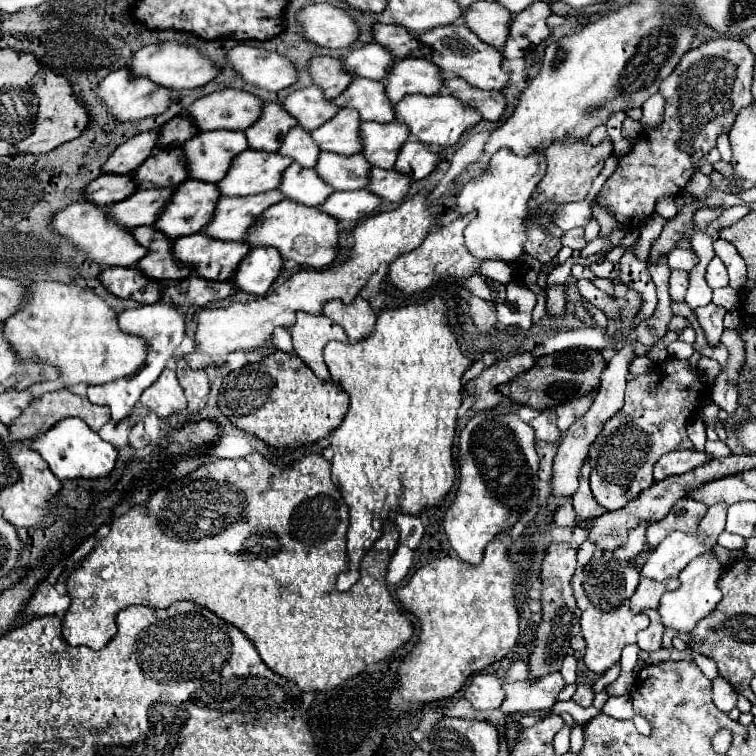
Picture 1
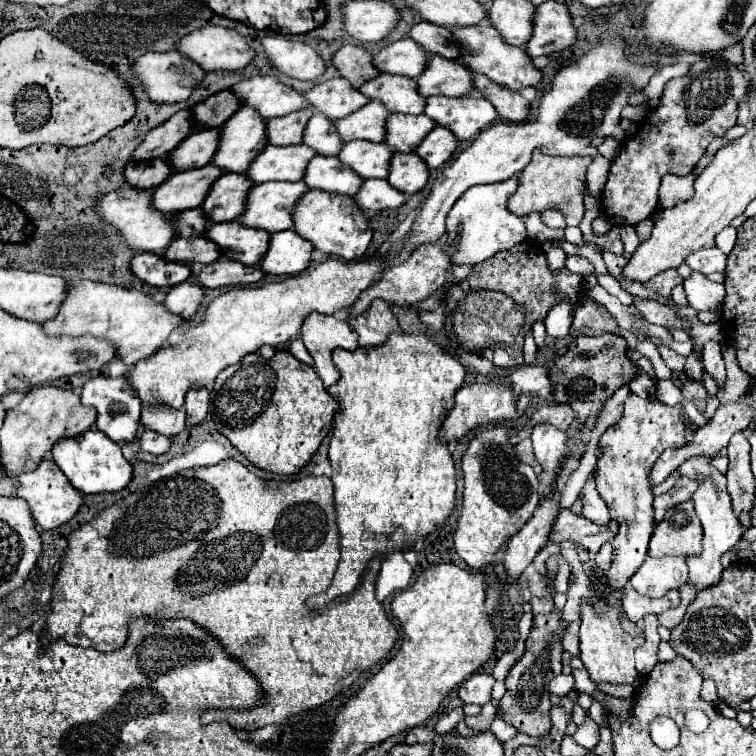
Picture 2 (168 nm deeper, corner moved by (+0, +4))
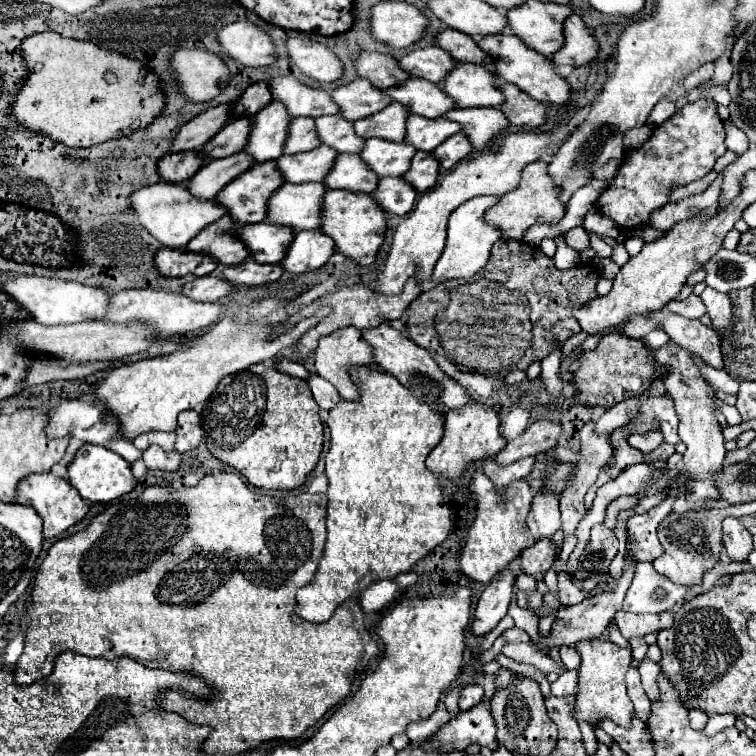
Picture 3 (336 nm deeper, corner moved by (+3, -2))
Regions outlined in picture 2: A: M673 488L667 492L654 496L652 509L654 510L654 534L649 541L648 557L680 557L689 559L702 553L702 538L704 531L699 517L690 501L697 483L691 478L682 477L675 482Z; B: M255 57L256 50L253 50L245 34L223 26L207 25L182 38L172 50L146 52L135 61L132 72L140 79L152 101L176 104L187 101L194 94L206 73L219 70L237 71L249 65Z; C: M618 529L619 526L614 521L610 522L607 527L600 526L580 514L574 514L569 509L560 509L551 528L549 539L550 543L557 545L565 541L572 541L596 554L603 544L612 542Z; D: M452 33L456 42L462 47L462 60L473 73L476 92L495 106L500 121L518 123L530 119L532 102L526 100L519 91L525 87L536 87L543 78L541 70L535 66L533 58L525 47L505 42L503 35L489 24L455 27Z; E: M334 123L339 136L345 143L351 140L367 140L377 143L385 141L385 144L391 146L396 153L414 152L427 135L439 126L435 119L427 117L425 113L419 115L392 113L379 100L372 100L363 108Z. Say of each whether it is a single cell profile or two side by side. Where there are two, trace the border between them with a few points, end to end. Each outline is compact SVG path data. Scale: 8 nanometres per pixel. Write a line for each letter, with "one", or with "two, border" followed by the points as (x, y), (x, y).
A: two, border (689, 501), (686, 500), (669, 508), (663, 518), (654, 525)
B: two, border (175, 48), (192, 58), (206, 72)
C: one
D: two, border (473, 73), (482, 73), (490, 79), (517, 91)
E: two, border (392, 113), (386, 120), (386, 136), (384, 140)

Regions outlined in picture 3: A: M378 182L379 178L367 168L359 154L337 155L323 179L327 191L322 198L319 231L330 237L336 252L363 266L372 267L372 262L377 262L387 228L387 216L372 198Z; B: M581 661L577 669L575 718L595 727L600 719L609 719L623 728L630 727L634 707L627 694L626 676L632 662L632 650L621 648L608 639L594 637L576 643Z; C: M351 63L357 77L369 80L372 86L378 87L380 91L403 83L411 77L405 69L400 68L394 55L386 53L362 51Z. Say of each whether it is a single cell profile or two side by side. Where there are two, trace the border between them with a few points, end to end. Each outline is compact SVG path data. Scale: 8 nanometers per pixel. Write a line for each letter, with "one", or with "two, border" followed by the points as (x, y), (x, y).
A: two, border (327, 189), (337, 188), (355, 193), (369, 193), (371, 195)
B: one
C: one

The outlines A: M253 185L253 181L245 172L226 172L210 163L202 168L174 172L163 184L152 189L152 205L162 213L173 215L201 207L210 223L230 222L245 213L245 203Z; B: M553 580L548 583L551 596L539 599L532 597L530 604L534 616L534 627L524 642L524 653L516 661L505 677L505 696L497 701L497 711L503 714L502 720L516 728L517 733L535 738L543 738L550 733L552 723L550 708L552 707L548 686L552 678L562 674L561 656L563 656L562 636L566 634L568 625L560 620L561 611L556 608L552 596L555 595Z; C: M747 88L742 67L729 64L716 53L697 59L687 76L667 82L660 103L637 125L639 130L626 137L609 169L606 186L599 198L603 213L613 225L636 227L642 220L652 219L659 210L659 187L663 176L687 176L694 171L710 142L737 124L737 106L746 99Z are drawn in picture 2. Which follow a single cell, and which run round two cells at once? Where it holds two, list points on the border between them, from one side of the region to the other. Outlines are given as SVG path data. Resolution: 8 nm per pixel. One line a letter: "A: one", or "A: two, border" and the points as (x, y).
A: two, border (226, 173), (209, 188), (201, 206)
B: one
C: one

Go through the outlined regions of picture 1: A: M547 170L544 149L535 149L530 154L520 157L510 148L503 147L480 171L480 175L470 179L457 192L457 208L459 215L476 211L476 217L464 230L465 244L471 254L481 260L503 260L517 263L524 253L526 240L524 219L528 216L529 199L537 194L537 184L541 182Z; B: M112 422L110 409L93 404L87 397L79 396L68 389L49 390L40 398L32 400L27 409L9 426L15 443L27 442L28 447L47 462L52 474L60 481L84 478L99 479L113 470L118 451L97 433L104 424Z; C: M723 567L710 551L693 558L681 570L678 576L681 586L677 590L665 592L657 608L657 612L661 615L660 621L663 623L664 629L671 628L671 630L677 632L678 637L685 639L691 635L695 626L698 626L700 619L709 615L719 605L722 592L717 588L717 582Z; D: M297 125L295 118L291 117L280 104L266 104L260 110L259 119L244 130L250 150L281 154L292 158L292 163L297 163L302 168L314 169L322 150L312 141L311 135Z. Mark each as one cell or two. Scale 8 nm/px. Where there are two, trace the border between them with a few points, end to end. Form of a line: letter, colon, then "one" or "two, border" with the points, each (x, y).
A: one
B: two, border (96, 432), (80, 417), (68, 416), (56, 421), (26, 441)
C: one
D: two, border (295, 126), (291, 127), (279, 140), (276, 152)

